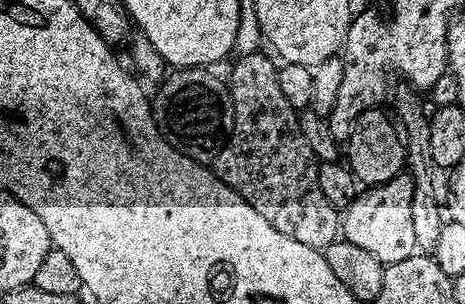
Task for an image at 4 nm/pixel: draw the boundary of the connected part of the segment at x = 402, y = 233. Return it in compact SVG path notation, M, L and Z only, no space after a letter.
M403 173L386 183L365 188L340 215L340 235L360 249L368 249L383 265L402 261L415 254L418 242L416 229L412 229L412 189L414 180Z

